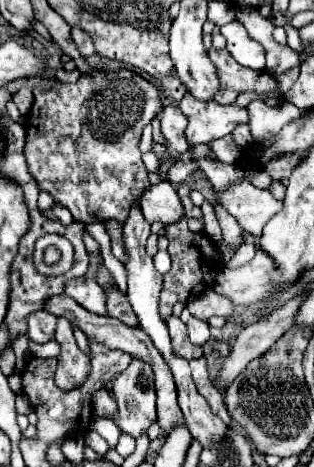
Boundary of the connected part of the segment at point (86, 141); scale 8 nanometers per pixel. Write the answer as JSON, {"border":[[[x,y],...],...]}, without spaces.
{"border":[[[97,69],[91,75],[81,75],[77,83],[59,83],[51,91],[33,91],[35,103],[27,117],[27,145],[25,157],[31,175],[41,191],[47,191],[57,205],[65,205],[75,221],[83,225],[115,219],[125,223],[131,203],[149,187],[147,169],[141,161],[139,139],[141,131],[161,109],[161,95],[157,87],[145,81],[133,71],[103,71]]]}

